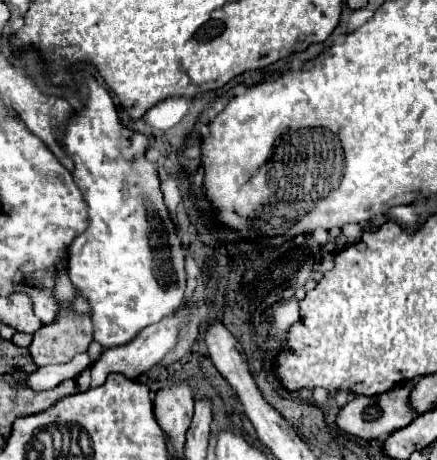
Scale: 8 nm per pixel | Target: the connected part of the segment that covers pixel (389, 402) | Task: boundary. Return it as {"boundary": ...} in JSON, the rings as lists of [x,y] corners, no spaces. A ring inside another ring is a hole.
{"boundary":[[[405,382],[405,384],[391,388],[389,392],[377,394],[377,396],[357,396],[347,406],[343,406],[343,410],[337,416],[337,426],[363,440],[385,440],[391,432],[409,426],[417,418],[417,412],[409,404],[413,386],[415,386],[415,382]]]}

